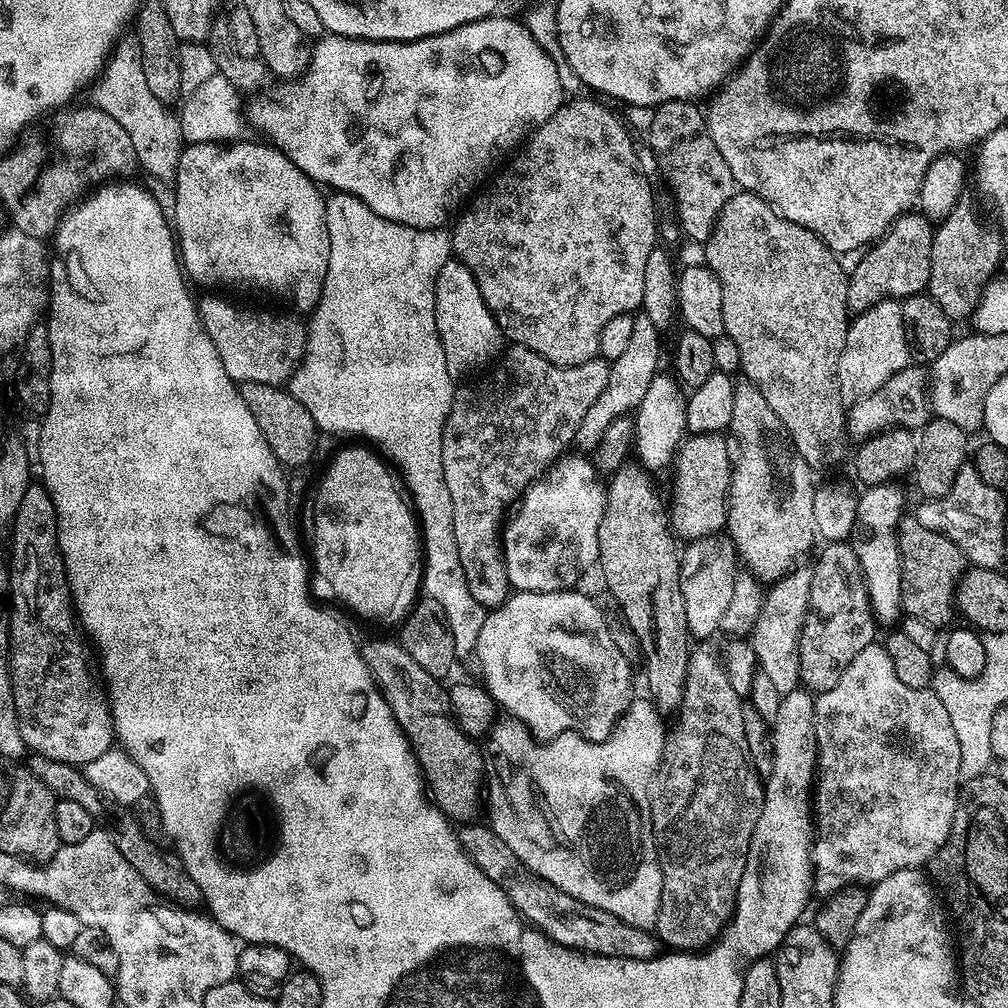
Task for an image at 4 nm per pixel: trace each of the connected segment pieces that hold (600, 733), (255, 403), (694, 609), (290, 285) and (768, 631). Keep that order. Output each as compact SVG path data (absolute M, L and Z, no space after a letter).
M580 590L513 591L502 607L493 608L485 615L482 630L478 630L474 659L480 663L480 672L484 675L482 684L488 695L540 742L550 741L563 732L577 732L587 740L605 740L620 724L634 699L629 657L614 646L614 638L606 630L595 599L591 595L583 596Z
M246 382L239 385L242 398L254 414L254 422L258 422L258 430L262 430L262 438L266 438L266 446L280 460L281 465L289 469L300 468L311 462L317 455L318 429L310 410L292 396L291 391L275 384L262 382Z
M708 536L691 541L683 549L680 562L680 589L686 603L686 622L693 638L708 638L718 634L724 613L730 604L738 575L738 553L731 541L720 536Z
M268 142L242 143L189 144L183 149L174 181L174 235L183 271L189 281L200 284L249 284L264 292L292 296L297 313L311 313L320 300L330 262L325 197L320 196L316 181L298 170L279 148Z
M805 564L795 565L789 572L775 581L765 593L758 622L752 628L753 657L759 671L768 676L772 685L781 695L792 692L800 684L801 663L798 662L798 644L802 626L808 616L810 584L813 581L812 567Z

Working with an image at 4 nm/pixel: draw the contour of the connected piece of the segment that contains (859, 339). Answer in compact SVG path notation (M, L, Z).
M883 300L851 317L846 346L842 346L842 358L838 358L836 371L841 392L861 392L861 397L868 397L910 363L908 332L904 328L900 305L899 300Z

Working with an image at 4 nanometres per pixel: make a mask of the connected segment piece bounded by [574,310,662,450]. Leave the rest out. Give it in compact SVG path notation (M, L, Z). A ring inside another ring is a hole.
M643 310L637 311L634 315L634 330L627 349L621 357L609 363L606 390L602 390L598 402L590 406L586 418L582 418L582 426L578 426L578 434L574 441L575 447L580 447L577 449L594 450L598 442L602 442L602 434L606 434L606 426L610 426L614 418L635 413L636 407L642 402L642 397L646 395L650 382L654 382L654 378L661 371L660 336L662 336L662 329L654 326L652 319Z

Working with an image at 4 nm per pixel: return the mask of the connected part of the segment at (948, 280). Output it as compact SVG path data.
M971 191L958 198L954 210L935 225L930 256L930 282L926 289L953 322L967 321L976 311L976 304L989 280L997 275L1004 244L992 228L984 228L976 208L972 205Z

